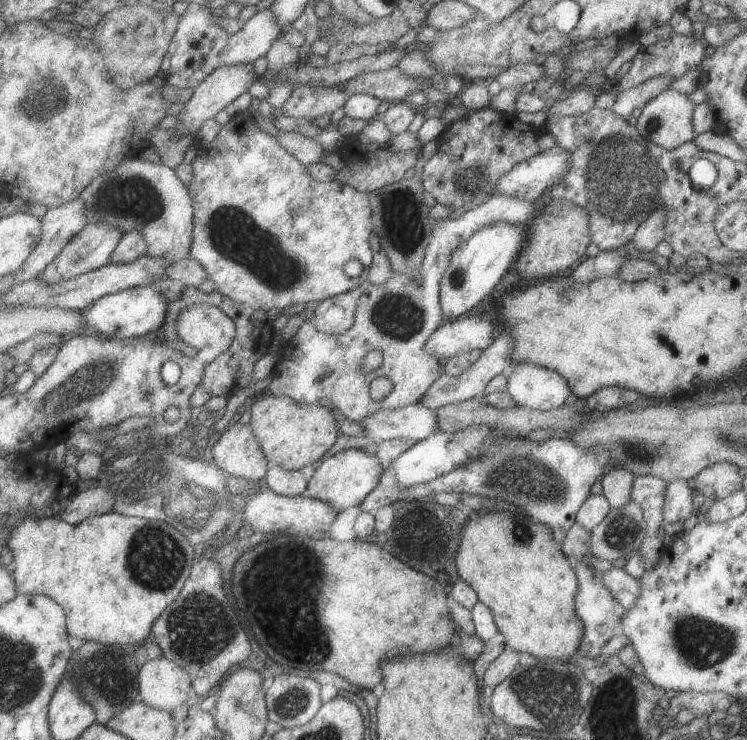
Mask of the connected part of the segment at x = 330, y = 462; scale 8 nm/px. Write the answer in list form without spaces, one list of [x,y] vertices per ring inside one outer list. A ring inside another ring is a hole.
[[[345,449],[325,460],[314,472],[309,480],[307,493],[309,496],[329,502],[333,510],[341,514],[350,508],[360,507],[361,502],[366,501],[367,496],[382,484],[384,473],[385,467],[377,456],[359,449]]]

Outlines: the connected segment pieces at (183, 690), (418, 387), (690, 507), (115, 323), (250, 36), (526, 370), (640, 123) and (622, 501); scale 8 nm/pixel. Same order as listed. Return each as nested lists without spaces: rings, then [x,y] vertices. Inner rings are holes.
[[[166,657],[141,666],[139,677],[137,689],[151,707],[173,712],[199,696],[187,670]]]
[[[491,196],[483,205],[477,206],[475,210],[466,210],[465,214],[459,218],[435,218],[433,231],[433,240],[427,246],[424,264],[419,268],[419,274],[401,274],[393,272],[393,276],[385,284],[373,284],[368,282],[364,286],[362,298],[356,311],[355,325],[345,334],[327,335],[319,332],[312,321],[304,321],[294,336],[283,345],[283,350],[271,372],[271,386],[269,393],[277,397],[290,397],[297,402],[307,404],[329,404],[329,408],[338,410],[345,419],[361,422],[369,418],[371,414],[377,414],[379,410],[397,410],[406,406],[418,404],[423,401],[431,386],[438,381],[442,375],[441,361],[435,354],[429,354],[427,351],[427,342],[434,333],[447,321],[444,316],[442,299],[440,294],[440,285],[443,276],[451,266],[451,258],[454,257],[455,251],[463,242],[467,242],[473,237],[479,229],[485,226],[495,226],[497,222],[507,222],[507,224],[527,225],[533,214],[535,214],[534,202],[523,202],[513,196]],[[371,350],[381,350],[384,355],[383,366],[379,366],[375,372],[365,374],[363,372],[362,361],[367,352]],[[380,377],[391,378],[395,384],[395,390],[387,396],[387,399],[376,401],[371,395],[371,384]]]
[[[673,480],[667,483],[662,503],[664,523],[684,522],[696,512],[696,502],[687,481]]]
[[[141,286],[123,290],[122,292],[111,294],[97,300],[95,304],[84,311],[87,325],[95,328],[99,333],[115,339],[125,340],[125,338],[139,338],[150,332],[159,332],[167,320],[171,304],[165,300],[161,292],[157,292],[153,286]]]
[[[271,7],[259,11],[246,22],[244,28],[231,36],[227,48],[221,52],[221,67],[257,64],[284,33]]]
[[[529,362],[513,363],[505,377],[505,392],[518,407],[549,411],[563,407],[570,394],[559,374]]]
[[[672,88],[663,90],[661,94],[649,100],[637,113],[635,130],[641,138],[647,142],[663,148],[663,150],[673,150],[677,146],[687,141],[692,141],[696,137],[691,126],[691,114],[695,109],[693,102],[685,94],[677,92]]]
[[[610,465],[601,478],[602,496],[607,500],[610,509],[619,510],[631,502],[631,486],[635,476],[625,468]]]

